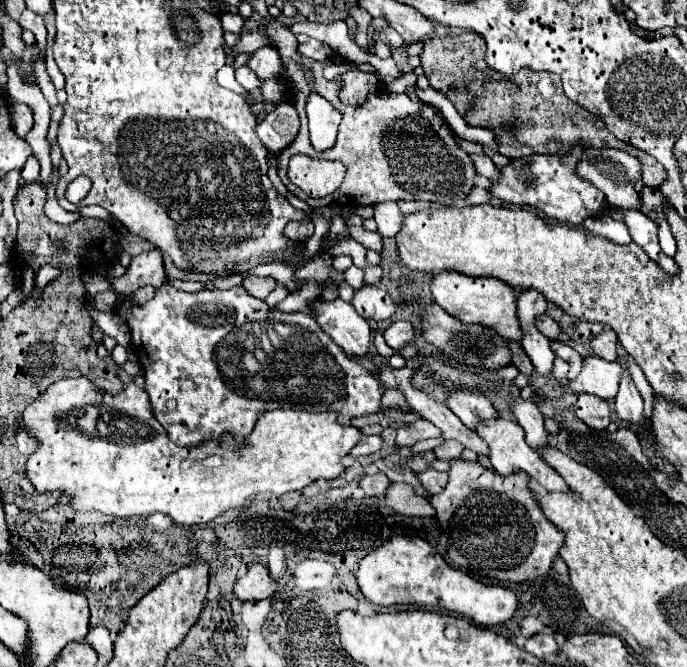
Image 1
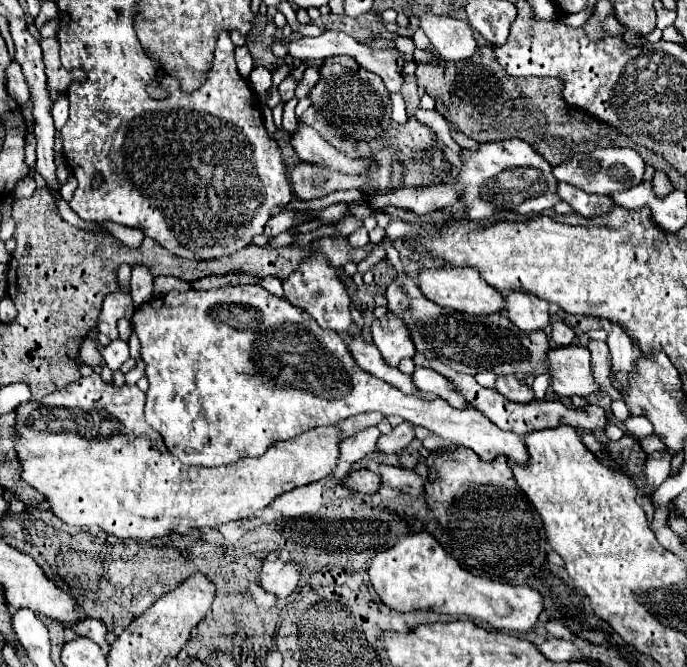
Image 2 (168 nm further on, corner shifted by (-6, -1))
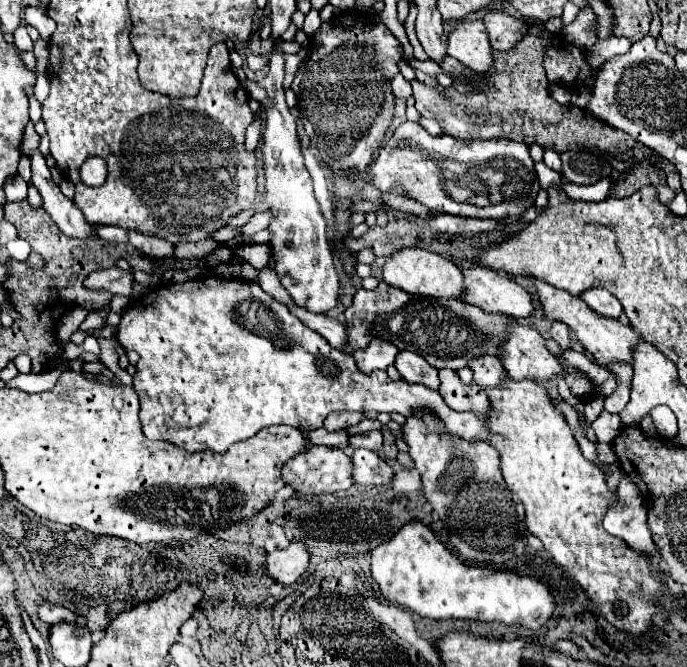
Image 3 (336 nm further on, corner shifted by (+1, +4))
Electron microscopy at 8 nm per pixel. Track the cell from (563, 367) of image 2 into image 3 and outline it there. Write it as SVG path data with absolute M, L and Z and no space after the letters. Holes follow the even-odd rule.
M512 324L500 362L504 362L504 370L512 380L528 378L534 382L548 382L564 372L560 360L546 350L544 338L534 328L520 324Z

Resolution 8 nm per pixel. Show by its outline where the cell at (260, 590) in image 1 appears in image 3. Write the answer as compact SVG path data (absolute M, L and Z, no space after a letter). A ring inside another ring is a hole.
M292 542L284 550L274 550L266 558L268 574L280 584L294 584L308 568L310 552L304 542Z

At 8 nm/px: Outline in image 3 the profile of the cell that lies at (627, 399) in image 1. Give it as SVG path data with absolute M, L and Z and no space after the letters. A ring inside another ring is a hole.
M592 288L592 290L584 290L580 294L580 298L598 314L608 316L608 318L618 318L622 312L622 306L618 304L618 300L604 288Z

